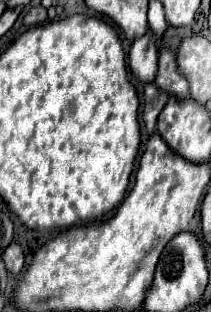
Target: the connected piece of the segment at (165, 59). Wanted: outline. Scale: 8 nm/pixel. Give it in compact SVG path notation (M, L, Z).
M168 47L160 49L158 73L156 73L154 83L158 87L164 87L164 91L168 91L170 95L176 95L180 99L188 97L188 79L184 75L180 75L178 63L176 63L176 53L170 51Z

